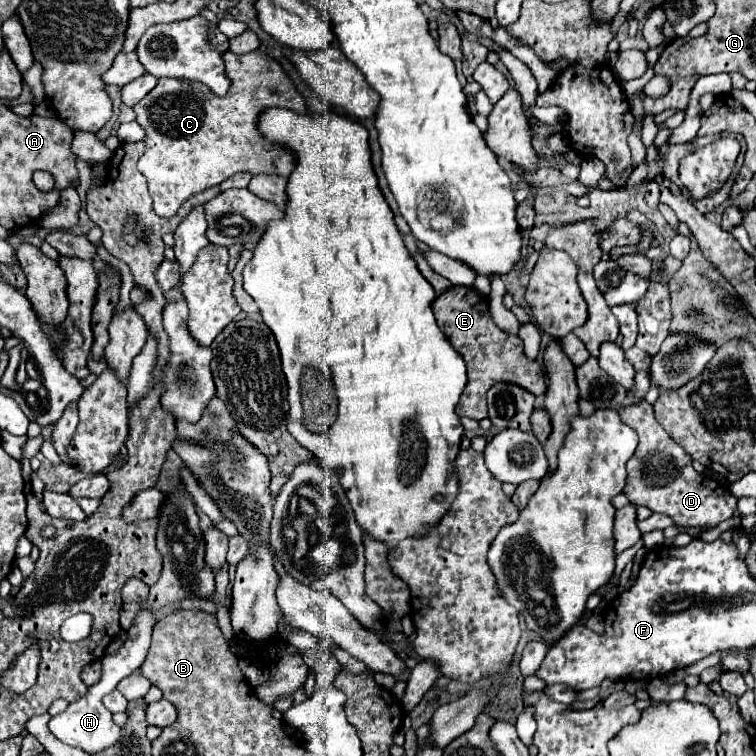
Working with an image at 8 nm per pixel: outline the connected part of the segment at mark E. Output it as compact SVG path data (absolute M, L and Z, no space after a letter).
M451 286L443 294L439 294L433 304L433 314L437 318L439 328L451 342L451 346L463 356L467 364L467 388L457 404L457 414L467 416L473 420L483 420L487 418L487 402L485 394L493 384L499 382L509 382L517 384L523 390L531 392L533 396L545 394L545 376L543 370L537 362L527 360L523 354L523 342L519 336L507 334L501 328L495 326L489 314L489 304L487 298L475 292L473 288L461 288L461 286Z

